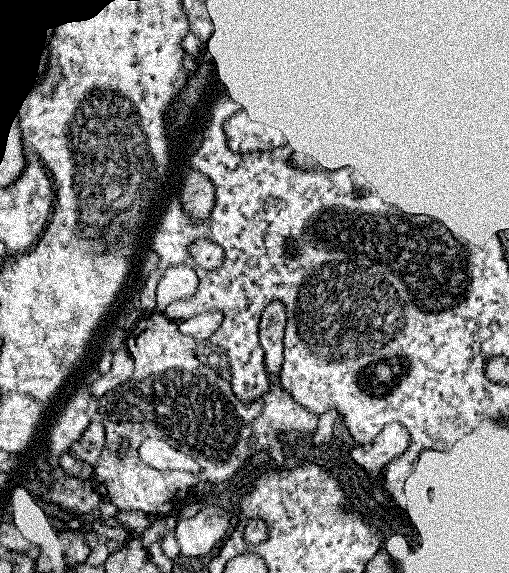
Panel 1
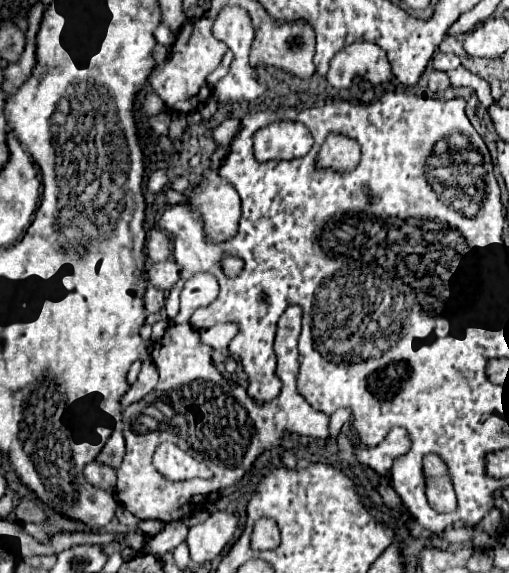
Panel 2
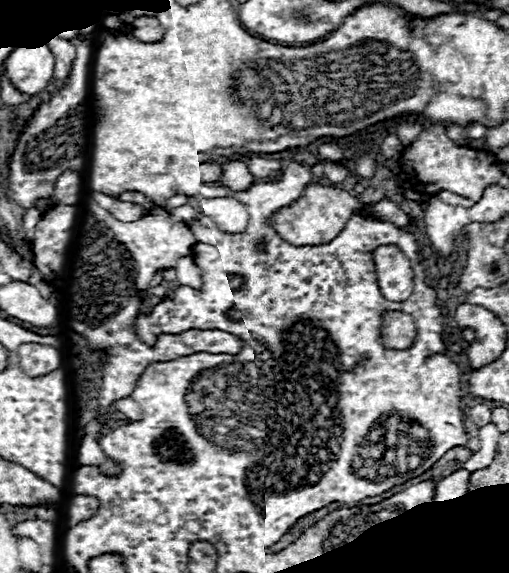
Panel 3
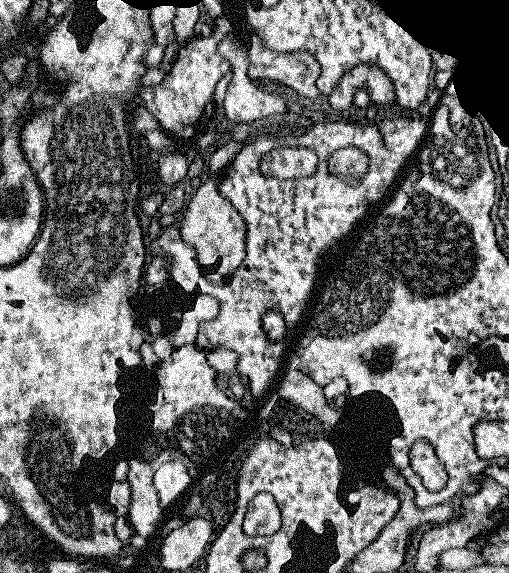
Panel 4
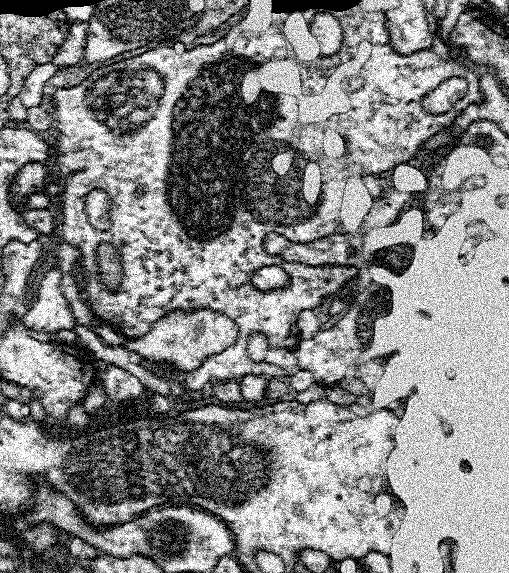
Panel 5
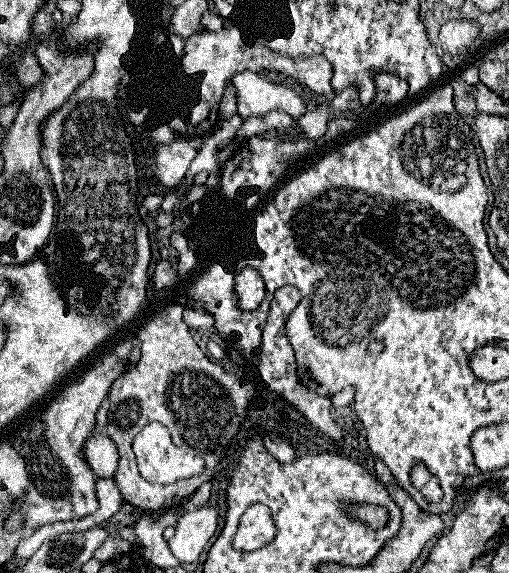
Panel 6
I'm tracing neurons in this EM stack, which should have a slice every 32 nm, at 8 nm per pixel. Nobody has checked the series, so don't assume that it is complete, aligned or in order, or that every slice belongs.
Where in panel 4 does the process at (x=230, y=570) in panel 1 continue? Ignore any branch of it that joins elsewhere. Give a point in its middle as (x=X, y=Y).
(x=255, y=560)

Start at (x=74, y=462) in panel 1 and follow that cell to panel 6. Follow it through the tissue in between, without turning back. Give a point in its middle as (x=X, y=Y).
(x=101, y=453)

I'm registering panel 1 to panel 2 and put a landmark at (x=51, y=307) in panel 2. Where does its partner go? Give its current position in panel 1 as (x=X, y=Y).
(x=76, y=318)

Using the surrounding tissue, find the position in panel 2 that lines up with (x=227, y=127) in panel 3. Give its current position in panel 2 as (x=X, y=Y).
(x=110, y=276)

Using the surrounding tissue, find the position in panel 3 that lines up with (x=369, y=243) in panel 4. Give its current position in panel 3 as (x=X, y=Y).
(x=312, y=401)

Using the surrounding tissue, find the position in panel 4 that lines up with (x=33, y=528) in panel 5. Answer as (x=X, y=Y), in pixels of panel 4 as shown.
(x=29, y=68)

